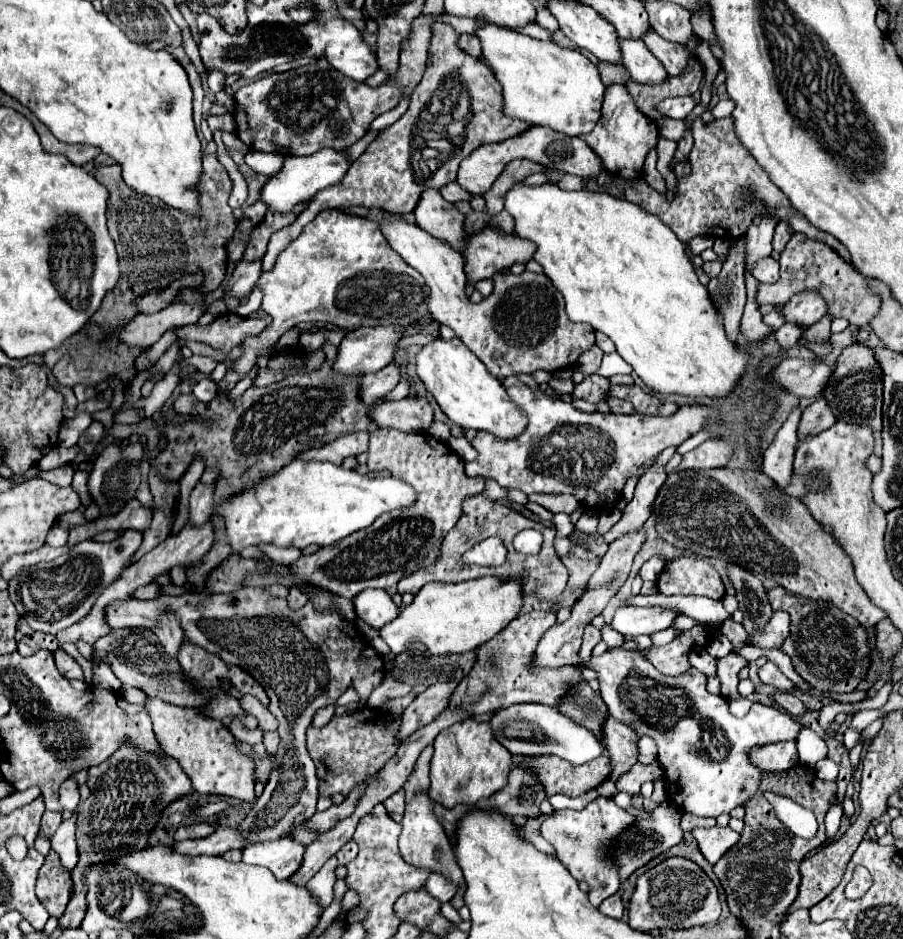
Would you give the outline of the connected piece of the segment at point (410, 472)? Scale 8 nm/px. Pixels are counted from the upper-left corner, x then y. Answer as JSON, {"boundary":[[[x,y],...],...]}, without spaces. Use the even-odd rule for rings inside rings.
{"boundary":[[[392,428],[374,430],[370,434],[370,450],[368,450],[366,466],[368,466],[370,472],[390,470],[390,474],[394,478],[410,484],[416,492],[414,504],[410,504],[406,508],[390,510],[390,512],[382,514],[380,518],[376,518],[374,524],[370,524],[368,528],[358,530],[358,532],[354,532],[354,534],[346,536],[344,540],[334,542],[330,546],[322,546],[318,552],[314,552],[310,556],[300,556],[300,560],[296,560],[292,564],[296,580],[304,580],[304,582],[310,582],[314,586],[326,588],[326,590],[330,590],[338,596],[348,598],[348,600],[352,600],[358,592],[362,592],[366,588],[388,590],[394,584],[398,584],[402,578],[418,572],[422,568],[432,566],[440,556],[444,536],[462,516],[464,500],[480,494],[482,488],[484,488],[482,478],[466,476],[464,460],[460,456],[456,456],[454,450],[450,450],[444,442],[440,442],[440,440],[428,436],[428,434],[404,434],[404,432],[398,432],[398,430],[392,430]]]}

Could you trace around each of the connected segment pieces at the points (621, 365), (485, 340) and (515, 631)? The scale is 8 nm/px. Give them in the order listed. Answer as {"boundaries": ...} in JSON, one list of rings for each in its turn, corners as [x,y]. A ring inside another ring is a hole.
{"boundaries":[[[[614,352],[614,354],[606,354],[606,356],[604,356],[598,374],[608,376],[608,378],[614,376],[614,374],[632,374],[632,366],[630,366],[628,362],[624,362],[624,360]]],[[[388,218],[380,222],[382,236],[390,244],[394,252],[400,254],[400,258],[416,268],[426,284],[430,286],[430,314],[436,322],[450,326],[456,336],[480,358],[480,362],[486,366],[486,370],[492,372],[498,380],[506,376],[514,376],[518,372],[532,374],[536,370],[544,372],[554,372],[554,370],[564,370],[564,368],[574,368],[578,356],[594,346],[594,330],[590,324],[574,324],[568,320],[564,312],[564,300],[562,294],[550,284],[550,280],[544,274],[536,272],[522,272],[518,276],[510,272],[498,272],[494,276],[494,292],[492,296],[484,298],[480,304],[472,304],[466,298],[466,276],[464,276],[464,258],[460,252],[456,252],[448,242],[434,238],[426,234],[418,224],[410,224],[404,218]]],[[[552,610],[544,612],[530,612],[514,618],[502,632],[498,632],[492,640],[476,648],[476,662],[468,676],[458,684],[458,688],[450,696],[448,708],[452,710],[464,710],[470,716],[476,714],[488,714],[488,712],[498,712],[502,708],[508,708],[512,704],[522,704],[522,702],[538,702],[538,704],[548,704],[548,706],[558,706],[564,696],[570,694],[580,682],[584,682],[580,668],[584,668],[584,662],[592,656],[594,646],[600,642],[600,630],[594,626],[584,628],[584,642],[580,648],[580,664],[574,666],[560,666],[560,668],[538,668],[534,666],[534,650],[538,646],[538,640],[542,634],[556,624],[556,614]],[[488,660],[496,660],[494,664],[488,664]],[[482,680],[486,682],[488,690],[482,696]]]]}

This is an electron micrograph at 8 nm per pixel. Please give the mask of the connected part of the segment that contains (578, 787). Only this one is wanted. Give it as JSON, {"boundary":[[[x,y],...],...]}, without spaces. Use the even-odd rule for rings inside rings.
{"boundary":[[[604,752],[602,758],[582,766],[572,766],[562,758],[554,758],[554,756],[540,756],[540,758],[524,756],[524,762],[528,766],[534,766],[548,796],[554,794],[564,794],[570,798],[582,796],[588,790],[596,788],[600,782],[604,782],[610,774],[608,752]]]}

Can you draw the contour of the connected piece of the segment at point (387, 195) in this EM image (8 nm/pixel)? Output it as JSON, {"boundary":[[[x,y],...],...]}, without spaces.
{"boundary":[[[434,20],[430,30],[432,40],[426,72],[410,96],[408,110],[392,126],[378,132],[376,140],[372,140],[364,154],[350,164],[340,184],[316,192],[310,204],[290,226],[274,232],[268,244],[268,252],[262,258],[264,272],[274,268],[278,254],[290,246],[292,240],[296,240],[296,236],[310,220],[314,220],[320,210],[366,206],[408,214],[414,210],[422,188],[442,188],[444,184],[456,180],[462,158],[466,158],[472,150],[486,142],[514,138],[530,128],[526,122],[506,118],[502,112],[498,112],[498,108],[502,108],[500,88],[494,84],[494,76],[490,76],[490,68],[486,68],[482,60],[468,56],[458,46],[460,34],[450,24]]]}

